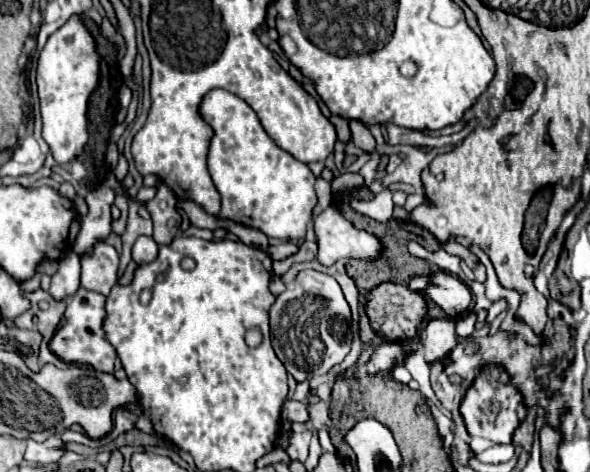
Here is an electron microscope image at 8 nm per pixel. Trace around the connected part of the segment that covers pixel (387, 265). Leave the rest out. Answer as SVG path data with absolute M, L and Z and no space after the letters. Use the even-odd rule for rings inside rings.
M332 201L340 211L342 211L342 215L352 223L352 225L356 225L356 227L360 227L360 229L364 229L364 231L368 231L368 233L372 233L372 235L376 235L378 239L380 239L380 243L382 243L382 255L378 257L378 259L372 259L372 261L360 261L360 259L354 259L354 261L348 261L346 263L346 271L348 271L348 275L356 281L356 287L358 287L358 291L360 291L360 297L364 297L364 293L366 291L370 291L376 283L380 283L380 281L404 281L404 285L408 285L408 281L412 279L412 277L418 277L418 275L424 275L424 273L438 273L438 267L432 267L428 261L422 261L422 259L416 259L416 257L412 257L408 251L406 251L406 243L408 243L408 239L412 239L412 231L410 231L410 223L406 223L406 221L396 221L396 219L390 219L388 223L378 223L378 221L374 221L374 219L370 219L370 217L364 217L364 215L360 215L360 213L356 213L356 211L352 211L350 209L350 201Z

